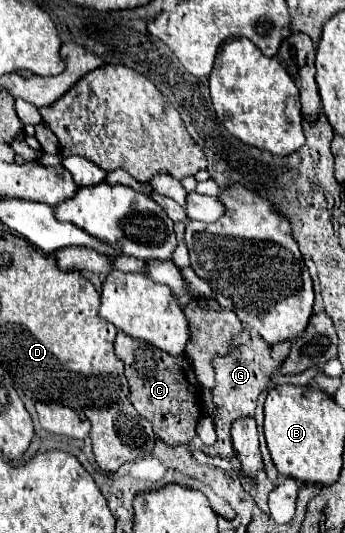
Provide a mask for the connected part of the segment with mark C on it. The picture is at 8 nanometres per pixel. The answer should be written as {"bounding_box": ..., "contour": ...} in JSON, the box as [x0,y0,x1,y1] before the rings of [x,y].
{"bounding_box":[115,332,203,444],"contour":[[[117,332],[115,354],[125,364],[125,376],[131,390],[131,402],[135,410],[153,424],[153,432],[163,442],[187,444],[195,436],[199,418],[203,416],[201,386],[185,356],[171,356],[147,342],[139,342],[123,332]]]}

